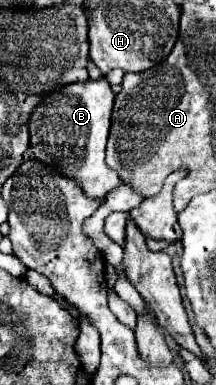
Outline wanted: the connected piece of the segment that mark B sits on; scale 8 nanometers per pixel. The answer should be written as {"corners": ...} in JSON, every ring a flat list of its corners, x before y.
{"corners":[[106,77,86,83,70,83,46,95,28,119,30,149,40,163,52,165,60,175,74,179,84,195,104,201,110,191,120,185,118,175,106,165,104,149,110,131,110,115,114,107,114,91]]}

